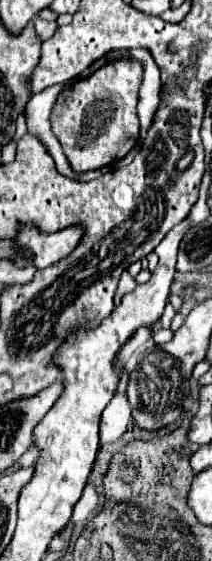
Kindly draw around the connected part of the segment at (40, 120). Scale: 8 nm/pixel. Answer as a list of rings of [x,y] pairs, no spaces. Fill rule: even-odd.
[[[51,85],[47,87],[45,91],[41,93],[35,93],[29,97],[27,101],[27,127],[29,127],[29,133],[35,135],[49,151],[49,155],[55,159],[55,165],[57,165],[57,171],[65,177],[71,177],[71,179],[79,179],[79,181],[91,181],[91,179],[97,179],[99,175],[107,173],[109,169],[103,167],[99,171],[89,171],[89,173],[73,173],[63,151],[61,151],[61,145],[59,141],[55,139],[55,135],[51,133],[51,125],[49,125],[49,113],[57,101],[57,95],[61,93],[63,85]]]

